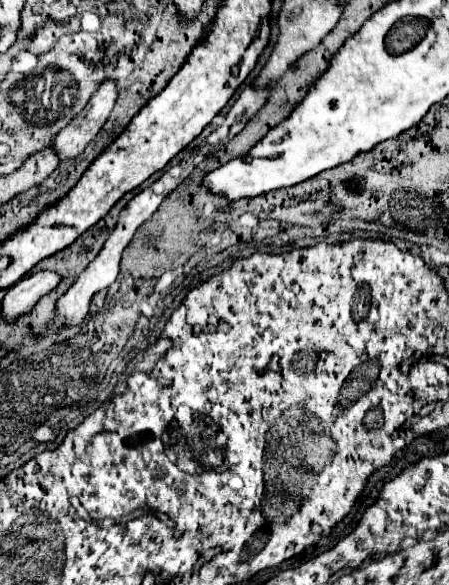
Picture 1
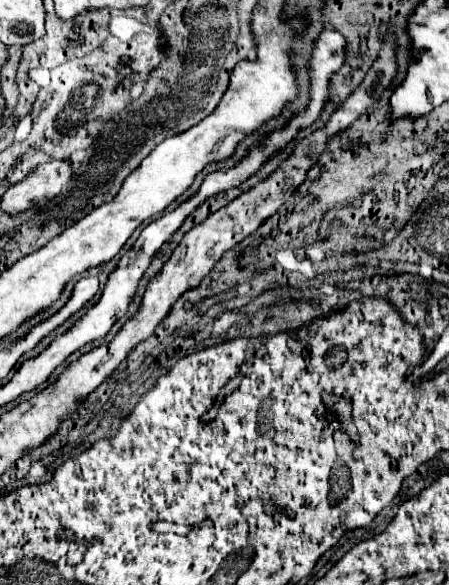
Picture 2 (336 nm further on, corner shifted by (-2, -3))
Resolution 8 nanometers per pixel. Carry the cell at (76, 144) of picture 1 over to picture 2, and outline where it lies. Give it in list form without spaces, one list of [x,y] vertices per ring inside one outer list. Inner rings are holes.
[[[51,160],[35,166],[21,182],[13,184],[1,198],[1,208],[9,214],[33,208],[39,202],[47,202],[57,196],[73,174],[73,162]]]

